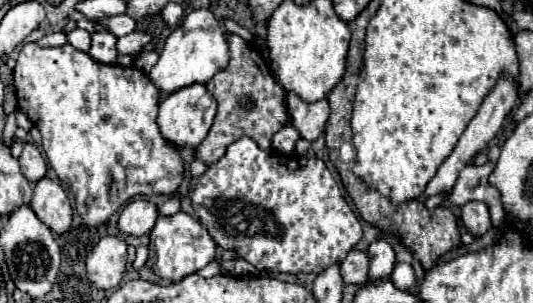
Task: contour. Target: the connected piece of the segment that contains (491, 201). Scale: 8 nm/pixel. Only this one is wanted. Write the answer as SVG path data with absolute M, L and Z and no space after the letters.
M486 162L484 166L468 164L460 172L456 186L452 188L448 200L456 206L464 206L466 202L472 202L472 200L486 202L490 208L490 216L492 216L494 226L502 226L506 222L506 214L502 210L498 190L494 186L490 186L490 182L488 182L488 176L492 170L494 170L492 162Z

